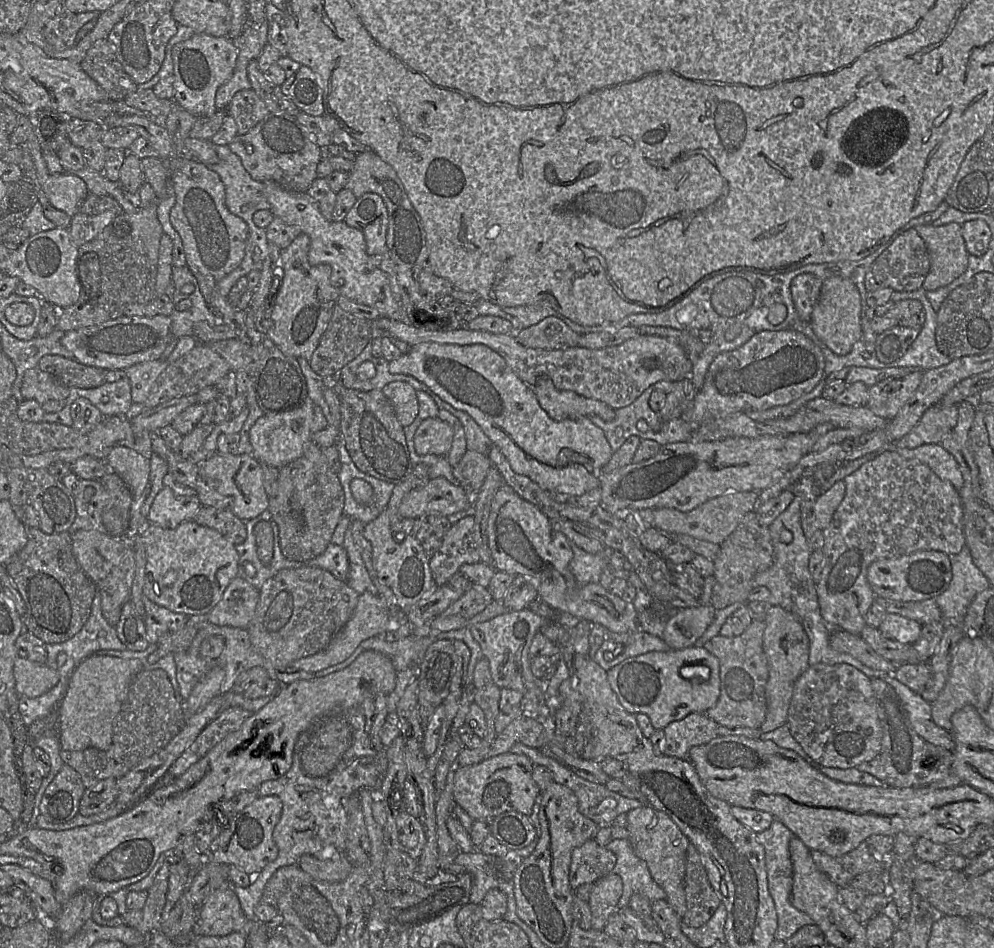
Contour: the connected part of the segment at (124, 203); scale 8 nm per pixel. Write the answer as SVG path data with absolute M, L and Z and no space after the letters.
M83 168L73 174L80 177L87 185L89 193L113 197L126 213L135 213L140 207L134 206L124 195L124 189L119 182L112 182L103 173L90 168Z

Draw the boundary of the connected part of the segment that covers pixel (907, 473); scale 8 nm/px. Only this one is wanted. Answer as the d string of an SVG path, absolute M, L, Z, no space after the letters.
M895 450L879 454L843 480L846 485L845 496L829 526L823 530L824 566L815 586L824 621L830 627L860 635L867 625L866 613L876 597L867 580L869 565L878 558L894 557L918 550L936 550L948 555L958 554L966 544L963 508L958 490L952 483L939 478L919 460L905 459Z

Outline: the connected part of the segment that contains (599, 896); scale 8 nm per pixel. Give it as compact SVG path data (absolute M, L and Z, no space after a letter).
M608 874L594 884L588 905L591 912L591 929L602 931L622 895L622 880L616 874Z

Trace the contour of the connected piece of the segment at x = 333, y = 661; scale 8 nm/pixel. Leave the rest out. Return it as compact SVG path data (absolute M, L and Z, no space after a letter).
M364 592L358 597L358 603L351 619L333 637L327 648L312 656L292 662L286 668L286 672L295 673L303 671L316 673L330 666L339 664L349 658L363 641L375 636L384 636L388 630L396 630L398 627L399 623L390 615L386 601L370 592Z

